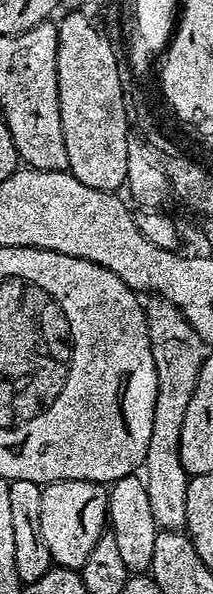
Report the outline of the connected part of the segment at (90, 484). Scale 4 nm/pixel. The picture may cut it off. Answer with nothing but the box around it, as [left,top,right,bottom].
[41,481,108,570]

